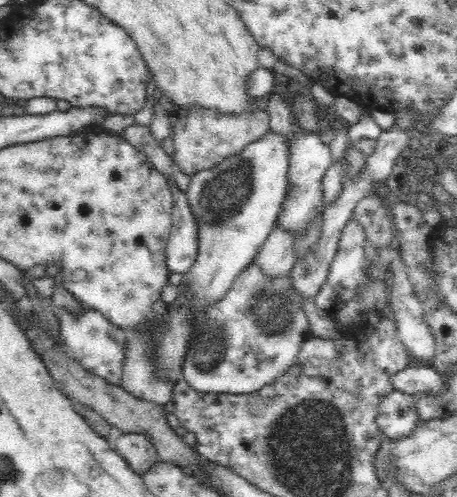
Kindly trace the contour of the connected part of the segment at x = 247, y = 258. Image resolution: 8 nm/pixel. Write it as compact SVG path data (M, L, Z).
M290 86L292 96L287 96L290 106L290 128L278 132L270 130L266 136L248 146L237 155L229 156L220 164L208 170L200 170L192 175L189 188L186 191L189 196L191 207L199 220L199 255L188 277L193 278L195 283L196 300L200 305L208 301L218 301L230 290L234 279L250 264L258 252L258 248L265 243L269 237L274 220L278 215L282 202L289 192L289 172L290 163L293 156L292 144L298 135L314 135L320 131L320 107L316 98L308 91L303 94L299 91L299 86Z

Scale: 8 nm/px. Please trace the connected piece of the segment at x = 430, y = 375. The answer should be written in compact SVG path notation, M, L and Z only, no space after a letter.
M411 364L403 370L396 372L390 378L390 385L393 390L400 390L408 394L416 395L427 389L438 388L441 382L441 376L434 367L418 366Z

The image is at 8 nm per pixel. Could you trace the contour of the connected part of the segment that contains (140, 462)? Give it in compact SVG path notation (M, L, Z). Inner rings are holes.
M122 435L115 450L132 465L136 472L142 474L158 460L155 448L143 435Z

